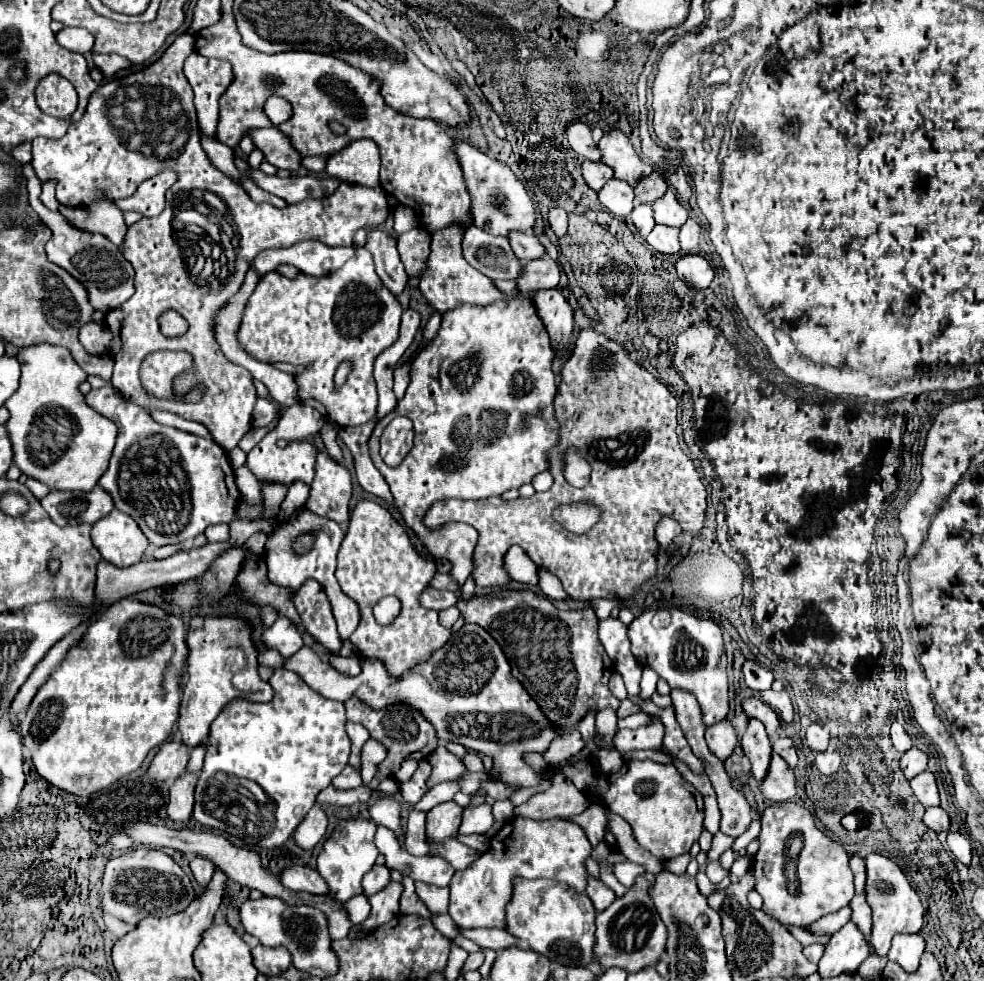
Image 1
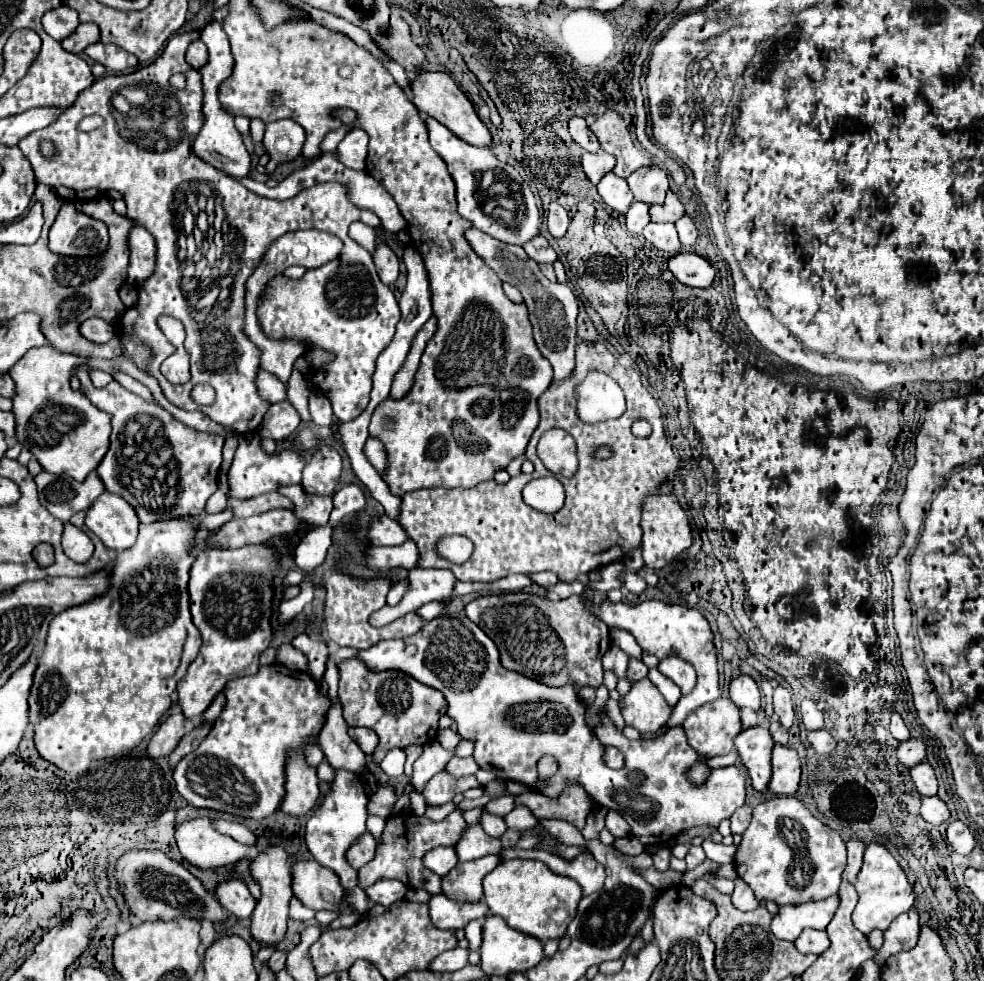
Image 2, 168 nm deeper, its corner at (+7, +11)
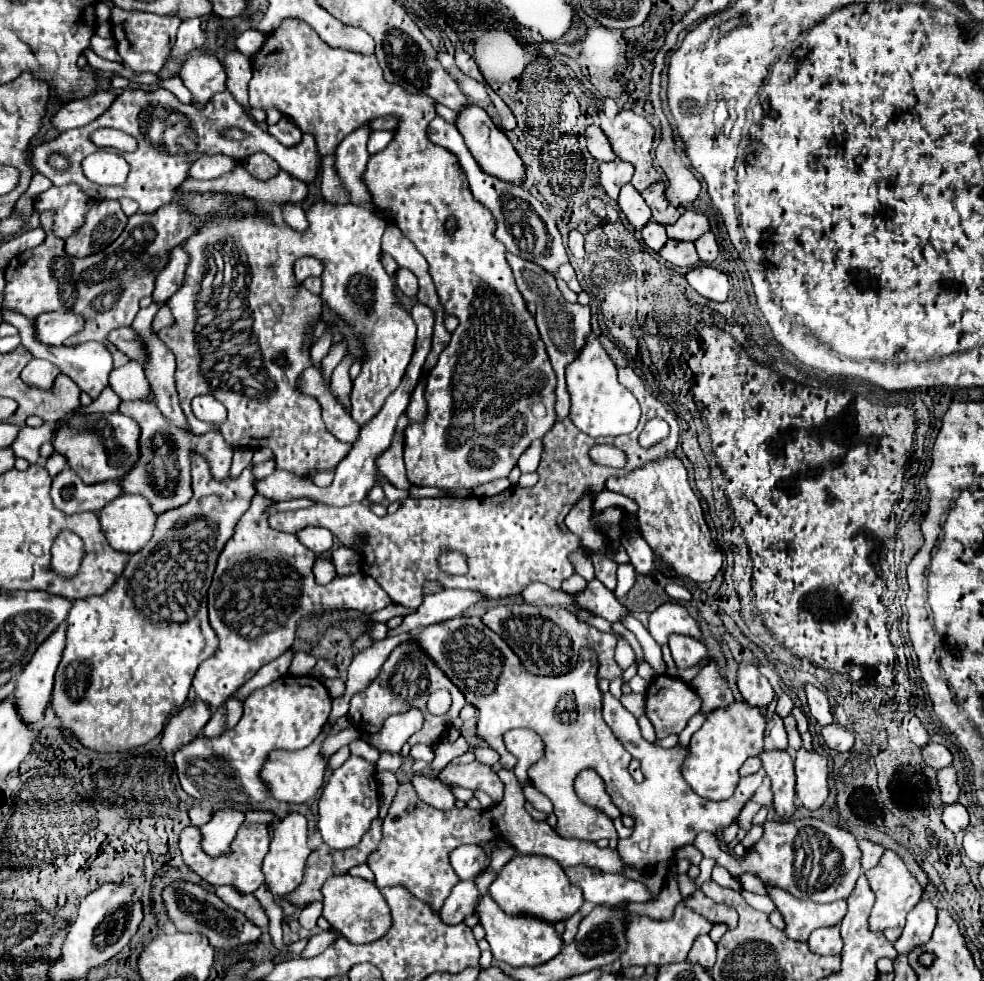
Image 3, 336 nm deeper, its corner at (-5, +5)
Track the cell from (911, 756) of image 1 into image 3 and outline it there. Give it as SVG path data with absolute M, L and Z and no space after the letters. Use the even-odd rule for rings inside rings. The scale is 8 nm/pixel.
M928 742L924 748L922 748L922 756L924 756L924 762L936 770L942 770L946 766L952 764L952 754L946 746L942 744L936 744L936 742Z

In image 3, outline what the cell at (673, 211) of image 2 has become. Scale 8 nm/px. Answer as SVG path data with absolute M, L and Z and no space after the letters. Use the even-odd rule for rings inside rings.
M688 210L688 212L684 212L684 216L680 216L680 220L676 224L666 226L666 230L668 230L668 238L672 238L672 240L696 242L700 236L704 236L710 230L710 224L704 214Z

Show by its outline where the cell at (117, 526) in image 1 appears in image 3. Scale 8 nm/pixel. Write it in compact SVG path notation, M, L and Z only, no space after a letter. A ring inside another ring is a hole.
M120 494L100 510L100 524L114 550L132 554L152 538L156 514L144 496Z

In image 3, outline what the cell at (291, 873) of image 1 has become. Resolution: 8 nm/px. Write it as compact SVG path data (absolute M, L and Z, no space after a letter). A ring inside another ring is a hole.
M350 874L332 876L326 880L324 888L324 918L352 944L370 944L382 938L392 926L392 914L386 898L374 882L352 878Z

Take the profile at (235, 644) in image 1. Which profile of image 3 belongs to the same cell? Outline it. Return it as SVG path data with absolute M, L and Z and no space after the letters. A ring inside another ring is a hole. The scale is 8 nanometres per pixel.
M254 496L252 498L252 504L250 504L250 508L248 508L248 512L240 518L240 524L236 524L236 532L234 532L234 536L232 536L232 540L228 540L228 544L224 546L224 552L220 554L220 558L218 558L218 566L216 566L216 572L214 572L214 580L212 580L212 584L210 584L210 590L208 590L208 612L210 612L210 626L214 628L214 632L218 634L218 638L220 638L220 646L218 646L218 650L214 652L214 656L210 656L208 660L204 660L202 664L200 664L200 668L198 668L198 672L196 672L196 680L192 682L192 686L196 686L196 694L198 694L198 698L200 700L204 700L206 704L210 704L210 708L214 710L214 708L218 708L224 700L228 700L228 696L232 696L232 694L236 694L236 690L246 682L246 680L250 680L264 664L268 664L268 662L272 662L274 658L278 658L280 654L284 654L290 646L292 646L292 642L294 642L294 636L296 636L296 624L298 624L298 620L300 618L304 618L304 616L318 616L318 614L324 614L324 612L334 612L334 610L360 610L360 612L376 612L376 610L381 610L388 606L392 601L390 597L380 588L376 580L374 580L370 576L366 576L362 571L354 574L354 576L336 576L334 578L334 582L330 582L328 586L318 586L316 582L314 582L314 574L312 574L312 564L314 564L314 554L304 546L304 544L300 544L300 540L296 538L296 536L292 536L292 534L280 534L280 532L276 532L276 530L272 530L270 526L268 526L268 508L272 506L274 502L270 500L270 498L264 498L264 496Z

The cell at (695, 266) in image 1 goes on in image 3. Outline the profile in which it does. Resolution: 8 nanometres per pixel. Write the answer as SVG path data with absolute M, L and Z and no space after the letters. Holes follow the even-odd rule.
M696 266L694 270L686 272L686 280L698 294L708 300L724 302L728 298L728 278L712 266Z

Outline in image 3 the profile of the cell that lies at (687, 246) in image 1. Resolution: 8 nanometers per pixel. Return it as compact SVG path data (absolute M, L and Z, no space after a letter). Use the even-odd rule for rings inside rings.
M708 232L700 240L696 240L696 250L698 250L700 262L704 262L704 264L712 264L720 254L720 246L712 232Z

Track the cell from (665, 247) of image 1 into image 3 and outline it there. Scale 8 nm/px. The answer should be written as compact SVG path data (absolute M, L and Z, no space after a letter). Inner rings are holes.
M668 240L668 244L664 244L664 248L660 250L660 256L666 262L670 262L672 266L680 266L680 268L696 268L696 266L700 266L696 248L694 248L694 244L688 244L688 242Z

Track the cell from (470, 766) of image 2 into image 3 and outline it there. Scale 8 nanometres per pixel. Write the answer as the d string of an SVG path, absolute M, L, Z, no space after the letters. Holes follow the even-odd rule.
M488 746L486 748L474 748L474 754L476 754L476 760L480 760L480 762L486 762L486 764L498 762L498 754Z

